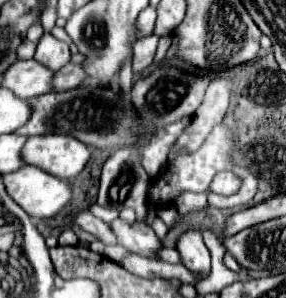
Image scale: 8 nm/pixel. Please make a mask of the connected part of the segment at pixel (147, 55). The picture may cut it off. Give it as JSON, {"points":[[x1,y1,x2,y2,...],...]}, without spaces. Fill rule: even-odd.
{"points":[[157,35,145,37,139,41,139,45,135,45,135,59,133,59,133,71,135,73,143,73,147,67,153,65,153,57,157,51]]}

